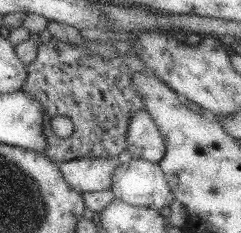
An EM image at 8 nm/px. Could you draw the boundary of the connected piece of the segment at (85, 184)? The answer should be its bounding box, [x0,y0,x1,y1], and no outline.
[59,150,133,192]

